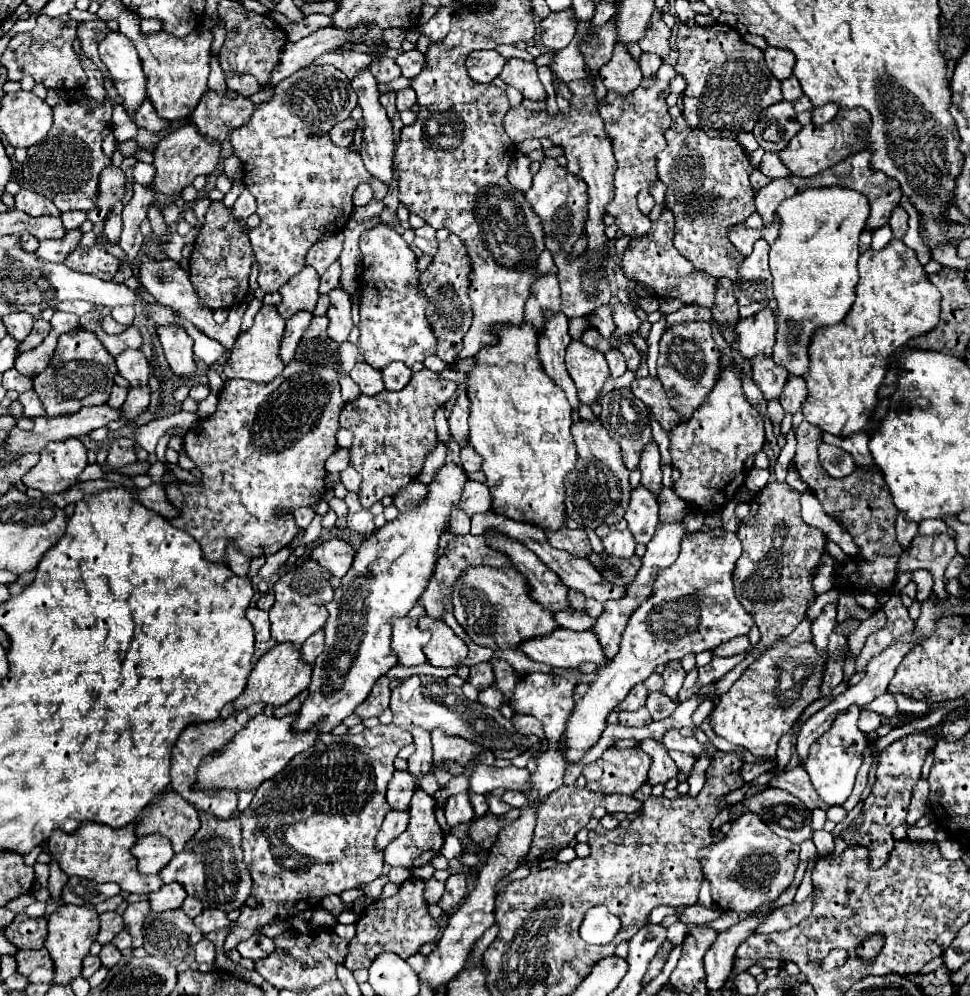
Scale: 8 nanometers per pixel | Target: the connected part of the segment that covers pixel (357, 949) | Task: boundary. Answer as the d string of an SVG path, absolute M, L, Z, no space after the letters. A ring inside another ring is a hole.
M407 878L399 892L393 898L381 898L365 906L357 920L357 934L349 942L349 954L345 958L345 968L361 970L369 968L375 956L381 952L393 952L401 958L407 958L411 954L417 954L423 944L433 944L441 932L441 926L431 914L427 912L427 902L423 898L425 882L419 878Z

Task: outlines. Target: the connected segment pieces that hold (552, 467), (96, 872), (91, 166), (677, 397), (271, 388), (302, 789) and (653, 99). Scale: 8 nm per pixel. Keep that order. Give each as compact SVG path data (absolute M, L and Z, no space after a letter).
M529 324L497 328L499 342L481 350L477 364L469 372L467 394L471 400L469 442L483 458L481 472L493 496L493 512L533 524L541 530L559 532L567 524L565 512L565 476L577 462L577 452L571 438L571 406L559 386L545 376L537 362L537 332Z
M83 822L79 830L67 834L63 830L53 830L49 838L49 850L57 858L61 870L67 876L83 876L95 882L115 882L121 890L131 894L149 894L163 886L159 876L143 876L137 872L137 858L133 858L131 848L137 842L133 834L133 824L123 828L111 828L97 822Z
M93 100L81 102L63 102L53 108L53 128L49 130L47 138L27 150L27 160L23 162L23 178L39 194L45 194L53 200L53 204L61 210L93 210L99 198L99 176L111 164L111 158L103 154L101 142L111 132L111 102L105 100L105 106L93 104Z
M681 322L665 328L659 342L657 376L661 378L669 400L673 406L677 406L677 410L681 410L681 414L685 414L685 418L691 418L691 414L705 402L713 384L717 382L719 358L721 352L713 340L709 322Z
M289 362L283 374L267 384L227 380L219 394L217 412L201 418L183 438L187 456L203 474L203 486L177 486L177 482L165 486L169 502L181 510L181 516L173 518L171 524L189 532L201 544L203 556L209 562L225 562L225 546L229 538L235 540L237 548L247 558L269 556L285 548L299 532L293 520L293 510L299 506L313 506L325 494L325 460L335 452L335 436L343 406L339 374L333 368Z
M379 724L373 730L365 730L361 734L343 734L335 736L331 732L317 738L315 746L297 754L287 768L275 778L263 782L249 808L239 814L241 822L241 848L243 862L247 864L253 886L251 896L257 900L255 908L243 906L239 918L235 920L235 928L227 934L225 954L233 950L239 942L261 934L261 926L271 924L271 920L287 920L297 916L303 910L313 910L317 904L329 894L341 894L349 888L357 888L359 884L373 882L383 874L383 852L375 844L375 836L381 828L385 814L391 810L385 798L387 782L395 772L393 758L397 752L411 744L411 732L401 730L395 724L383 726Z
M663 62L655 78L643 80L641 86L633 90L633 94L629 94L629 98L617 98L617 94L609 92L607 98L599 104L599 114L605 122L605 130L611 138L613 154L617 160L617 174L613 182L615 198L609 204L607 212L615 216L615 224L627 238L643 238L651 228L651 220L637 210L637 194L657 180L657 154L665 148L665 132L671 126L671 116L665 104L665 98L669 94L667 86L675 74L677 72L673 70L673 66Z

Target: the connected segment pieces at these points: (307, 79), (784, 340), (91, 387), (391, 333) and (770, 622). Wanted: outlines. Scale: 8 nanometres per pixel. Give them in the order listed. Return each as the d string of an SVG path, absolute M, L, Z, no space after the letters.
M311 64L281 80L275 86L273 100L257 106L249 126L241 126L231 132L231 148L243 162L243 180L257 200L257 214L261 218L259 226L249 232L249 240L259 266L257 282L263 292L277 292L287 282L287 278L297 274L301 266L305 266L307 250L323 234L339 232L345 228L347 220L351 218L349 214L353 212L351 196L357 184L369 182L371 178L357 152L333 144L327 136L329 128L341 120L347 120L355 106L357 94L353 94L349 78L341 70L331 64Z
M813 188L781 202L781 206L777 208L777 216L781 220L781 230L769 252L773 296L777 300L777 340L773 346L773 360L791 376L803 378L809 370L809 344L813 334L823 326L835 326L843 322L845 314L855 302L855 286L859 280L857 242L865 218L869 216L869 204L863 194L849 188Z
M75 330L59 336L55 354L49 366L33 376L33 390L37 392L47 416L73 414L83 406L105 404L113 386L113 376L117 374L115 358L105 350L99 338L87 330Z
M377 224L367 228L359 246L363 252L361 272L361 304L359 304L359 340L357 348L365 356L365 362L377 370L383 370L389 362L405 362L409 368L415 362L423 362L435 354L437 338L425 320L425 296L417 292L417 260L401 234L389 224Z
M769 482L761 492L751 498L751 512L739 524L739 540L743 544L743 554L737 560L733 572L733 584L737 600L755 618L755 624L763 632L763 644L757 644L757 652L743 660L723 678L703 687L697 694L708 698L709 694L720 696L741 677L743 671L765 650L777 636L791 634L799 622L805 618L807 606L815 600L811 590L809 574L813 566L819 564L825 552L825 534L819 528L811 528L801 518L799 492L787 482Z

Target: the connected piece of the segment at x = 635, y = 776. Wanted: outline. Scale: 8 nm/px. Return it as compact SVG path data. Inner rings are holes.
M607 748L603 756L583 768L587 778L585 788L601 794L633 794L645 784L645 774L651 766L649 754L639 748L617 750Z

